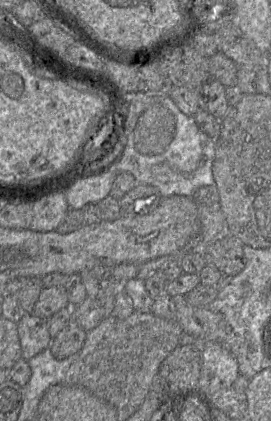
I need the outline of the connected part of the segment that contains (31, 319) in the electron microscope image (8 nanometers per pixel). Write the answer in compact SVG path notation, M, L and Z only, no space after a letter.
M25 313L17 323L23 359L29 360L50 347L52 337L48 330L48 319Z

